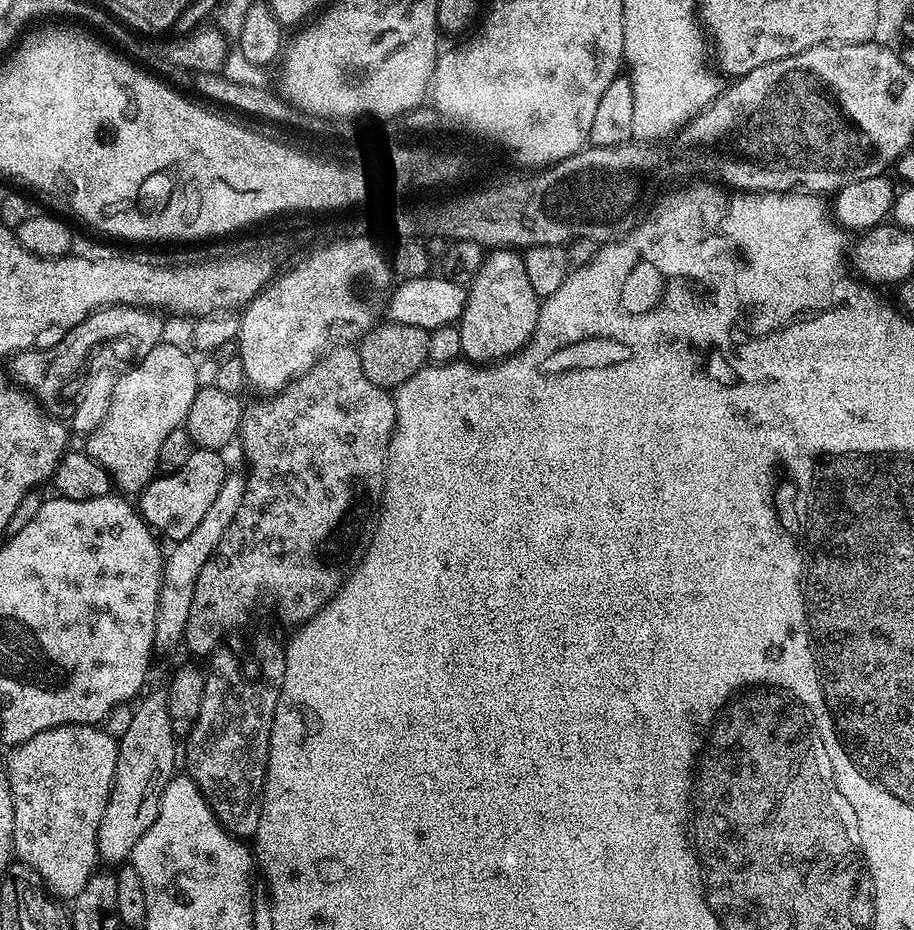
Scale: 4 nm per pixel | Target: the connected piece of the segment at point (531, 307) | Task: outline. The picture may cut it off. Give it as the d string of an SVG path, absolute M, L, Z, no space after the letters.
M516 250L495 251L471 281L468 304L458 321L463 359L477 366L492 366L523 351L538 326L541 303L530 286L523 255Z

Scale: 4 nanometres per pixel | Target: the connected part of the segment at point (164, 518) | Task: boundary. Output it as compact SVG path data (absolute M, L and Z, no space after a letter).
M196 448L186 462L173 472L157 475L139 493L138 511L149 528L155 530L165 541L175 542L186 538L197 528L198 522L206 514L206 509L214 503L214 497L224 481L226 465L219 451L210 448Z

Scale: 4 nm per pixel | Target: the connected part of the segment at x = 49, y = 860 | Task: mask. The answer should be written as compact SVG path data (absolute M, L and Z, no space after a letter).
M63 724L50 730L42 730L42 734L34 734L26 742L15 745L6 761L8 769L8 785L12 795L12 805L14 806L14 830L12 831L12 847L15 855L23 863L30 865L38 873L44 882L45 888L53 897L59 898L64 902L71 902L76 899L78 894L82 894L82 886L92 877L94 869L98 864L98 826L102 822L102 814L106 810L106 802L112 793L112 783L116 773L116 763L118 762L118 740L115 735L111 736L108 732L103 732L103 727L95 724Z

